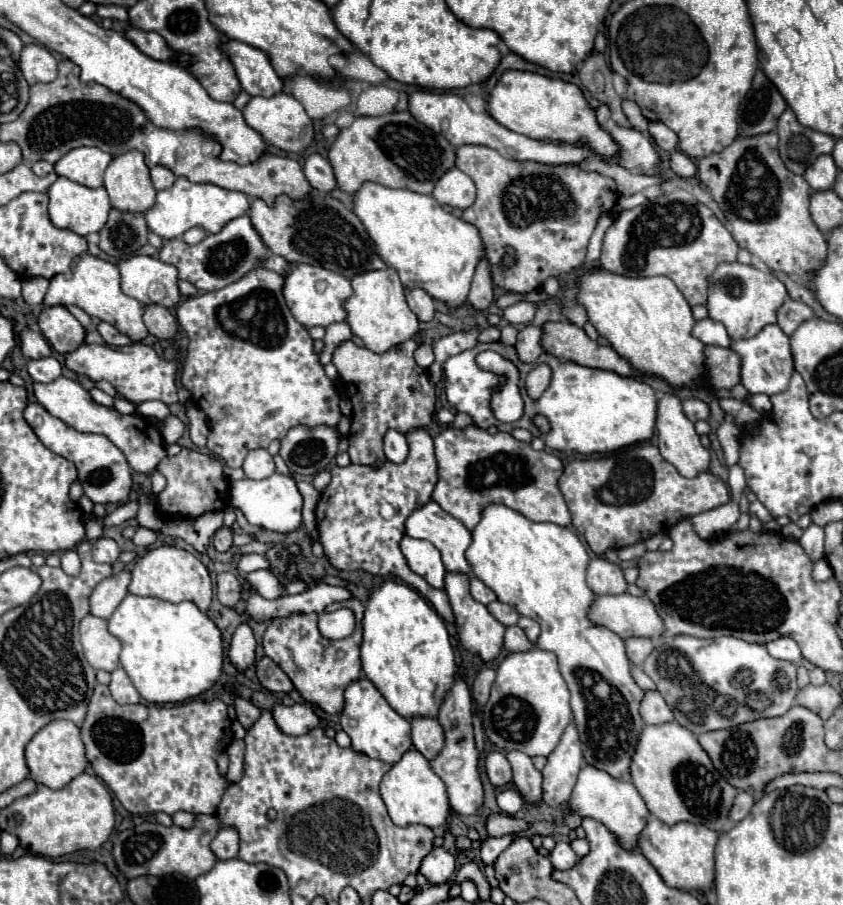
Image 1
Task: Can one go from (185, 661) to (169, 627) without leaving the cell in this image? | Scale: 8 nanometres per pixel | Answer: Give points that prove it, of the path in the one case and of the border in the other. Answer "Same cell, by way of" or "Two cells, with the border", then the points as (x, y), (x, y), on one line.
Same cell, by way of (181, 644)

